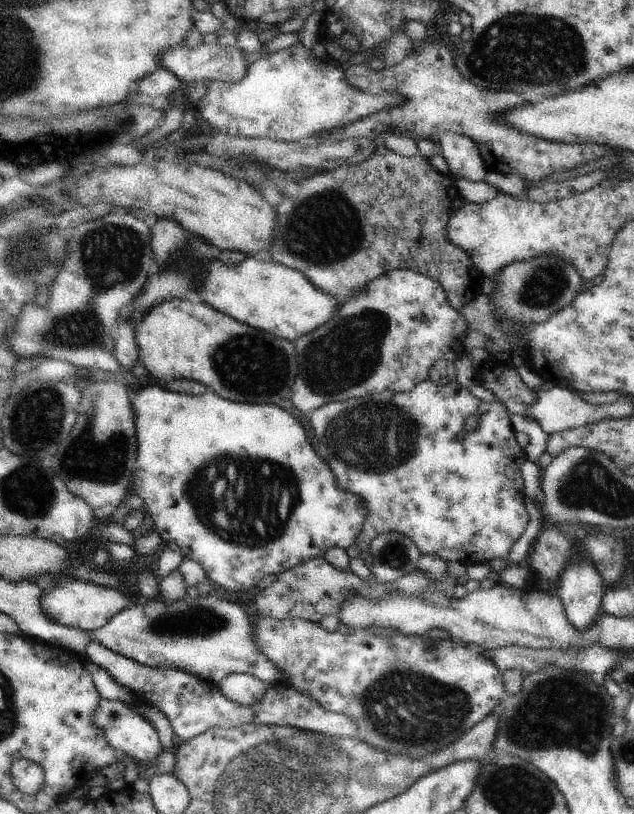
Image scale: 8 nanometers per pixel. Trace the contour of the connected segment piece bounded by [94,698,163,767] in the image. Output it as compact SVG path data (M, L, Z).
M101 698L98 708L94 710L94 726L98 726L106 738L106 742L114 748L119 757L121 755L133 758L142 767L153 764L156 756L162 752L160 736L154 725L138 714L132 706L122 701Z

